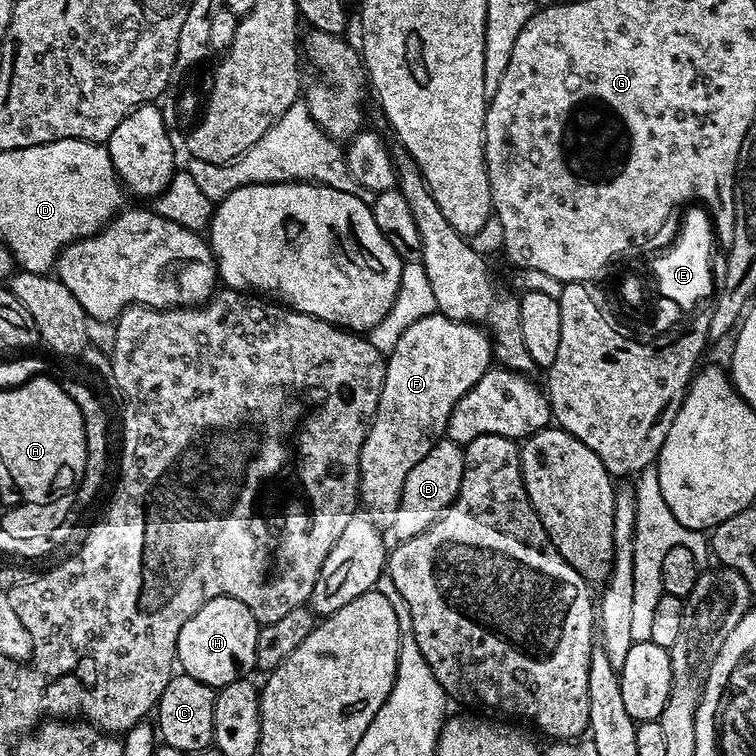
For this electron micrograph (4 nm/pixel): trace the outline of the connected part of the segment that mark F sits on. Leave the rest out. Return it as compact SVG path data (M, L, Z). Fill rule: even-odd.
M439 314L414 322L402 334L396 349L387 353L378 410L368 427L360 455L359 503L363 507L365 504L373 517L388 518L396 511L402 486L406 486L406 474L447 433L450 410L488 372L493 360L492 341L485 329Z

